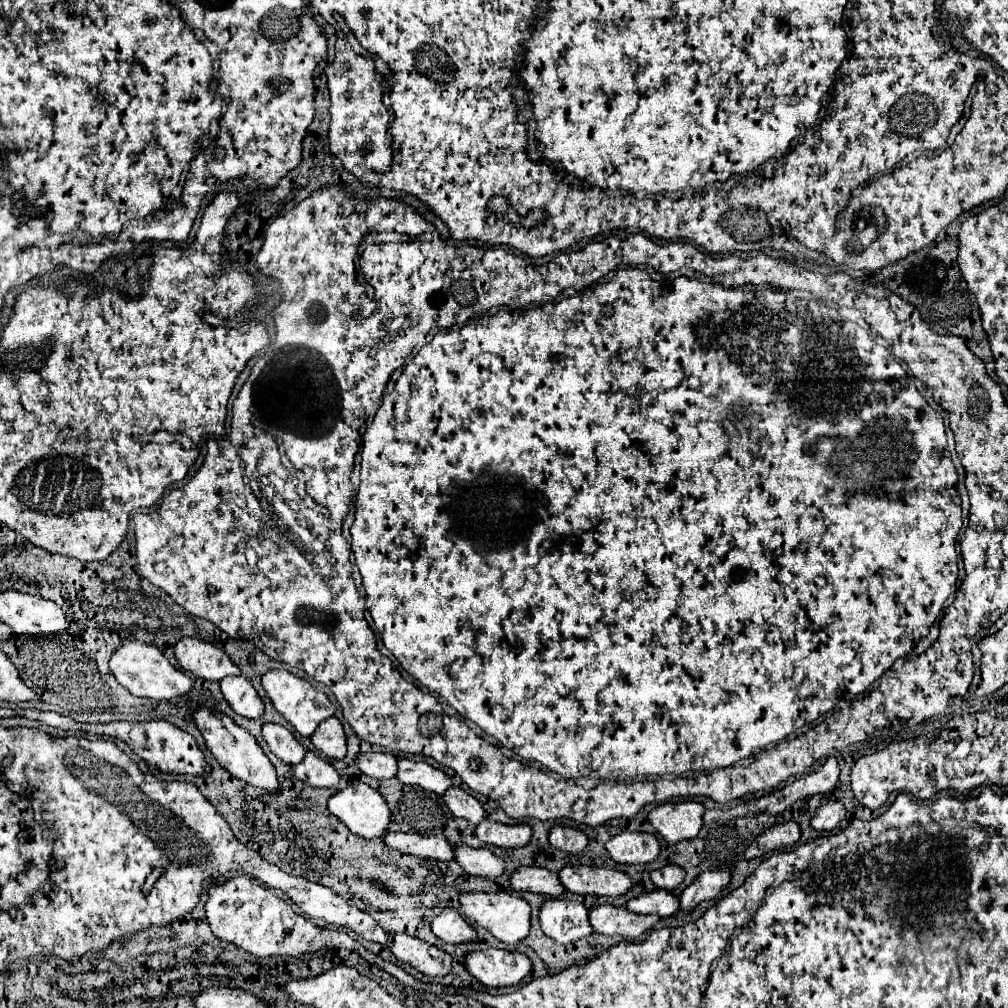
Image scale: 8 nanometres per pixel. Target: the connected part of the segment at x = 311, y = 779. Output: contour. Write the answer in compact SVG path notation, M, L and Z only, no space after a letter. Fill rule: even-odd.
M308 751L304 761L294 765L292 771L300 781L304 781L304 783L308 783L312 787L328 787L328 789L332 789L340 781L338 771L324 757L316 755L312 751Z

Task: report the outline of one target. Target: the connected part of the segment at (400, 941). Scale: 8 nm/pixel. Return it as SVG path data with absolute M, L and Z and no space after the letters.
M394 933L390 949L396 955L396 959L412 965L414 969L418 969L420 973L424 973L428 977L444 977L452 969L450 953L446 953L434 945L428 945L426 941L422 941L418 937Z

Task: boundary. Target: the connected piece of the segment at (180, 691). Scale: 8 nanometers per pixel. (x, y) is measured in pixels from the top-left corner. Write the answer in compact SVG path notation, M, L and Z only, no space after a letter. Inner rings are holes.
M126 639L110 659L110 669L118 683L122 683L132 695L148 697L154 701L170 701L174 697L186 695L192 689L192 679L178 671L156 645L146 645L136 639Z

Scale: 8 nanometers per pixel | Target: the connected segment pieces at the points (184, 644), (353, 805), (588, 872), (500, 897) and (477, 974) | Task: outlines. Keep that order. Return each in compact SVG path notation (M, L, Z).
M184 637L174 645L174 655L180 667L196 677L222 681L228 675L240 675L236 663L216 645L198 637Z
M350 785L332 795L328 809L354 835L362 839L384 837L390 823L390 807L386 799L368 785Z
M564 867L558 877L566 891L578 895L620 897L632 887L632 879L626 873L606 867Z
M462 893L460 905L462 905L464 915L470 921L488 929L498 941L502 941L506 945L516 945L518 941L522 941L530 933L530 913L532 913L532 909L518 895L510 895L510 893Z
M506 949L468 953L464 965L474 979L488 987L518 985L532 971L532 963L524 953Z

